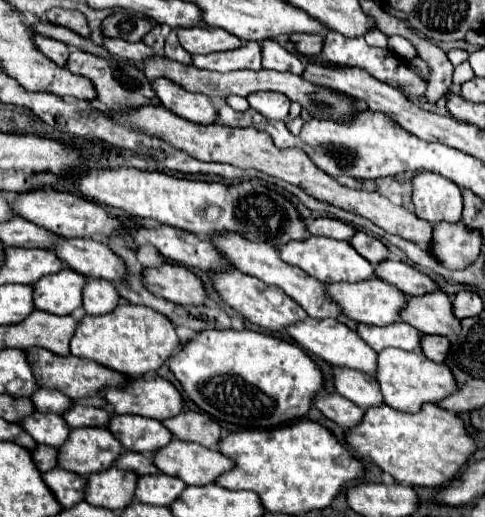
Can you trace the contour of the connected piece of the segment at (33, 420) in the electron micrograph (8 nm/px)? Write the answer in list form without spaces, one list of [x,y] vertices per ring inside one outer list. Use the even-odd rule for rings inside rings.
[[[37,413],[21,419],[19,425],[37,441],[51,447],[59,447],[69,437],[69,425],[61,415],[55,413]]]

